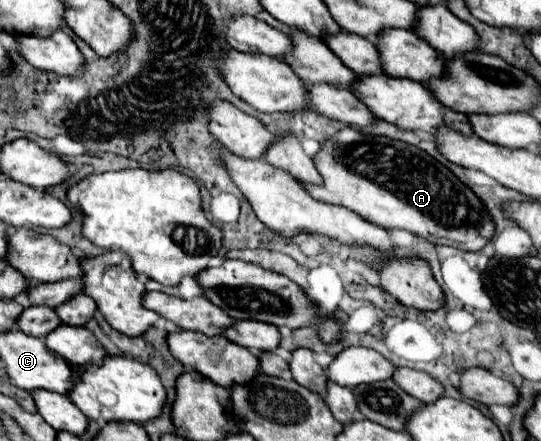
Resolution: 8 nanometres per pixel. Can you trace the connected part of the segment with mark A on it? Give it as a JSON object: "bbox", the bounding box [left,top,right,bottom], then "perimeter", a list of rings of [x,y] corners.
{"bbox":[305,126,495,252],"perimeter":[[[347,126],[325,142],[325,146],[315,156],[315,168],[325,180],[323,186],[305,186],[315,200],[323,200],[325,204],[335,204],[353,210],[361,218],[381,228],[407,230],[411,234],[423,236],[433,244],[451,244],[467,252],[483,250],[485,244],[495,236],[495,222],[483,200],[469,186],[465,186],[445,164],[437,162],[433,156],[411,144],[391,140],[385,136],[373,136]]]}

